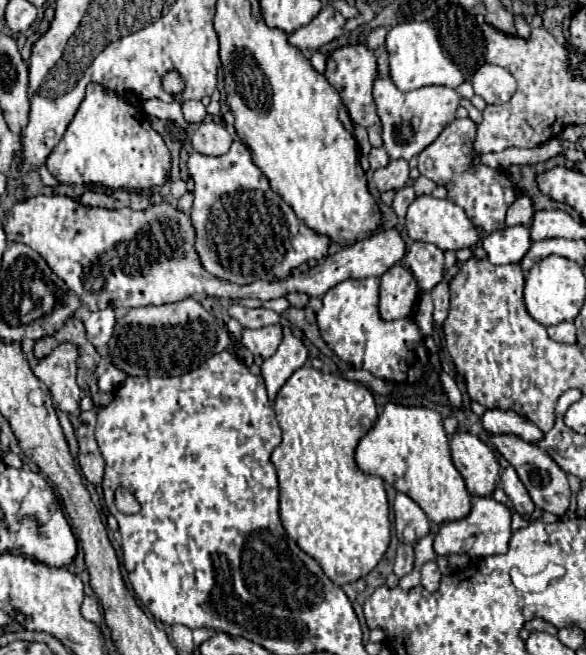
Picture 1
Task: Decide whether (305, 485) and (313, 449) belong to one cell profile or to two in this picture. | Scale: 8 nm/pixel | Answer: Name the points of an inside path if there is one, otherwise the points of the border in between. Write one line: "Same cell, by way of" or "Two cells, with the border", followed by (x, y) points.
Same cell, by way of (301, 481)

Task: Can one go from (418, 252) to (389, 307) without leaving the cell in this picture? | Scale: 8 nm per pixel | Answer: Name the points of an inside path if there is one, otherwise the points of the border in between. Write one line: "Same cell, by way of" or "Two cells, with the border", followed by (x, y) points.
Two cells, with the border (403, 263), (405, 267), (408, 267), (412, 271), (414, 278), (416, 278), (417, 280), (420, 292)

